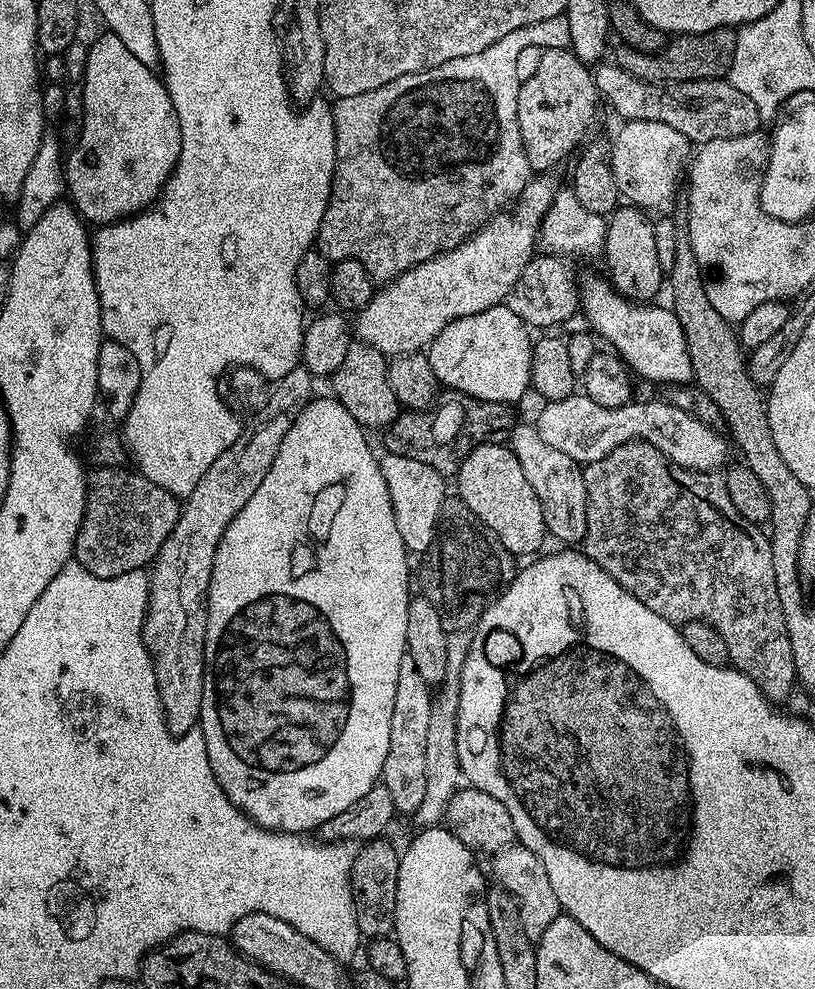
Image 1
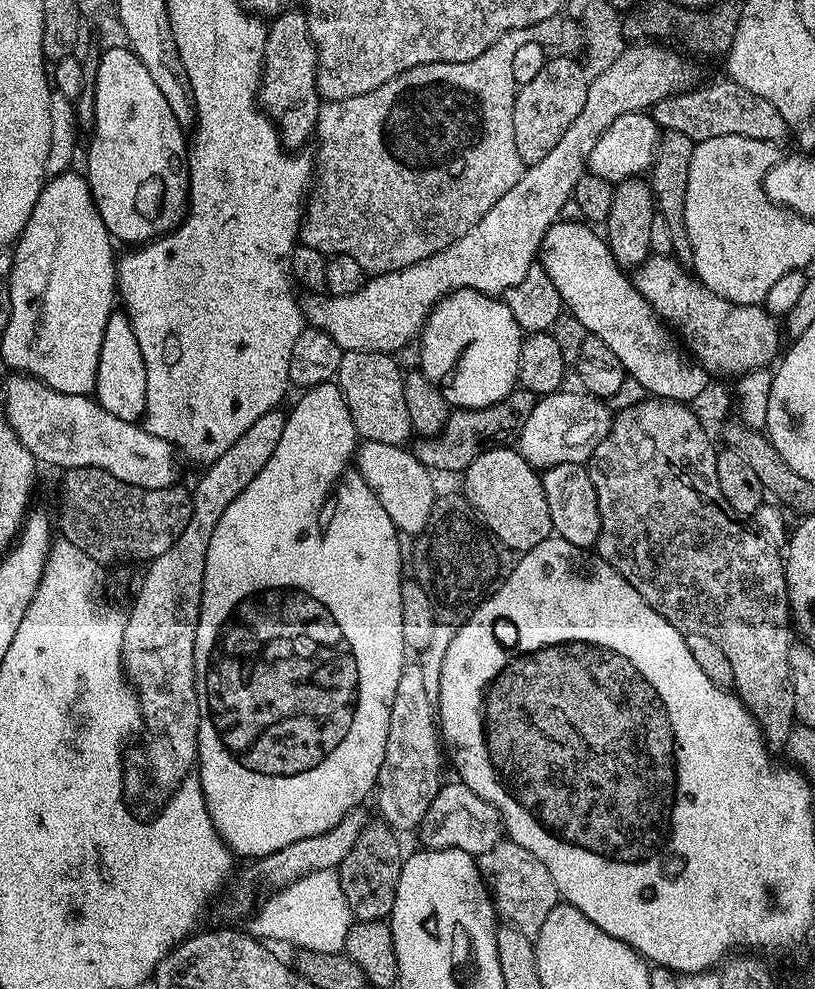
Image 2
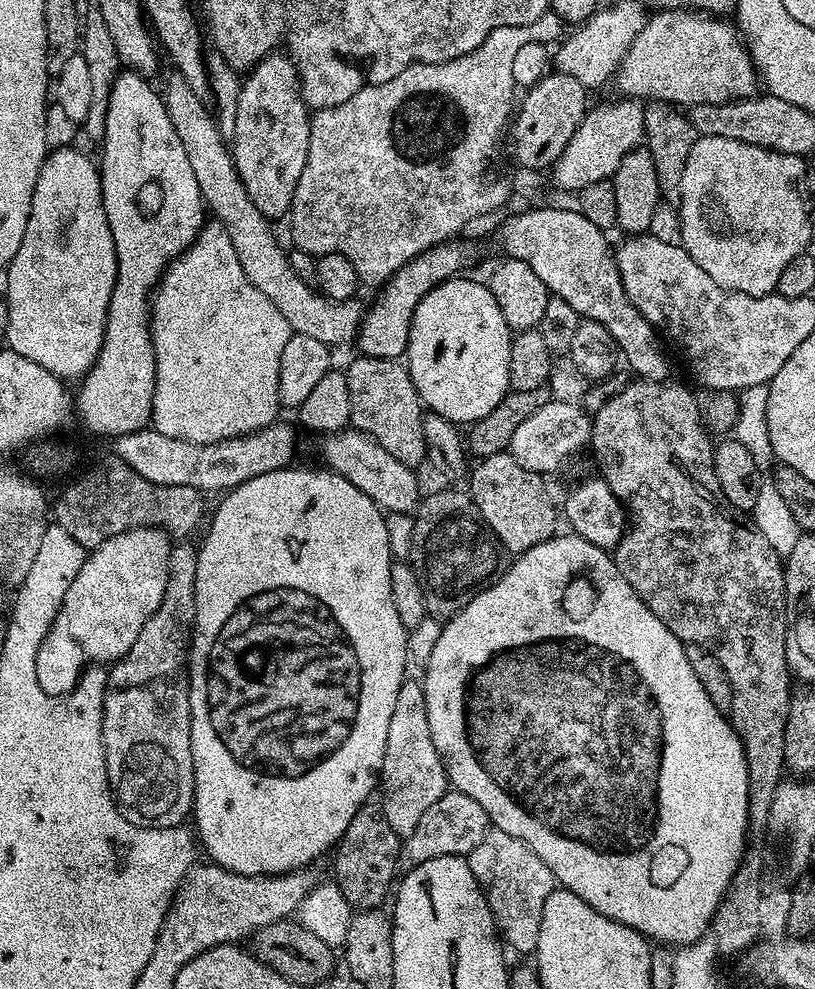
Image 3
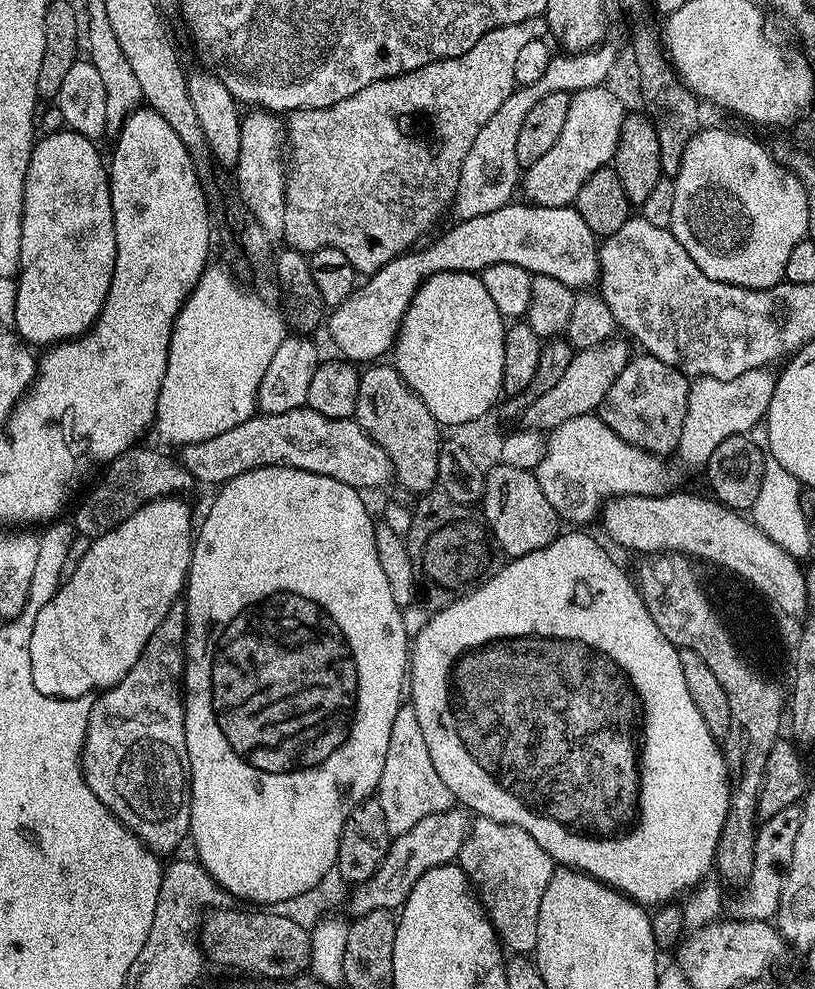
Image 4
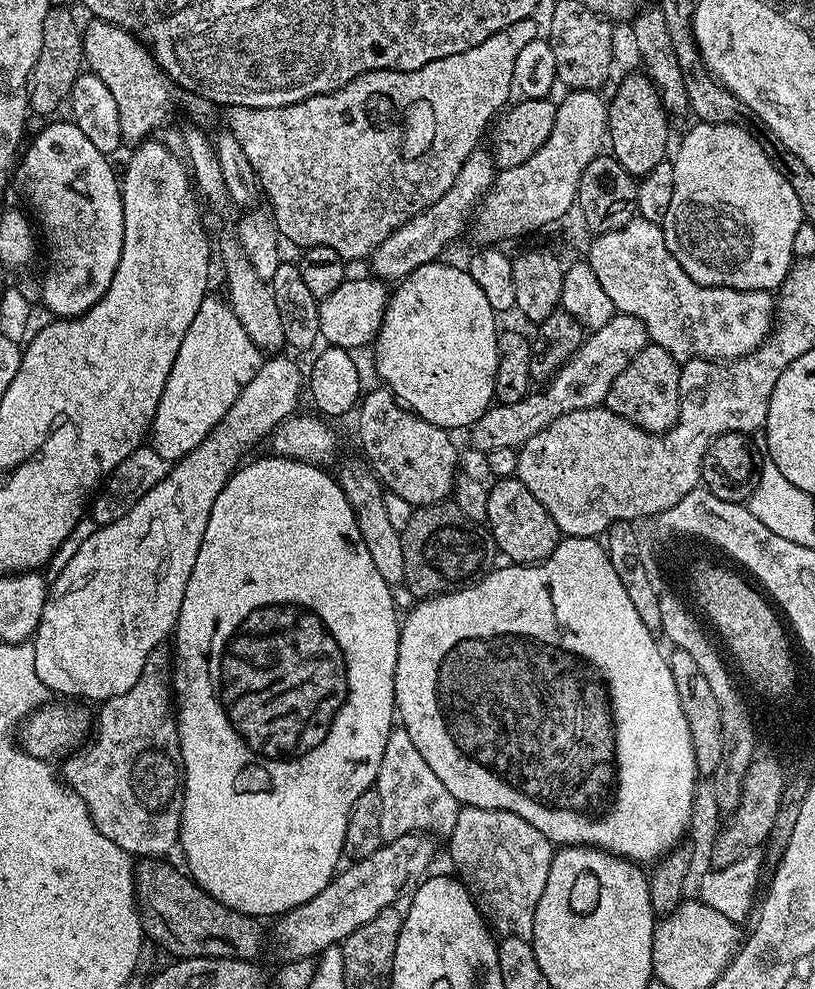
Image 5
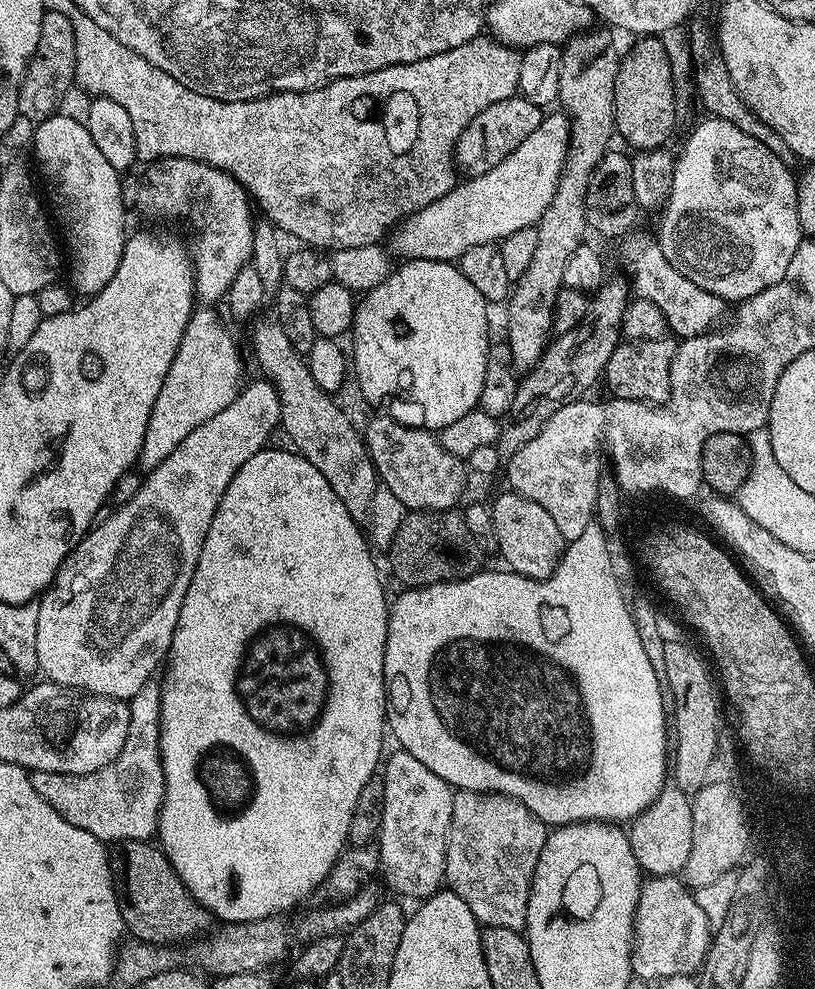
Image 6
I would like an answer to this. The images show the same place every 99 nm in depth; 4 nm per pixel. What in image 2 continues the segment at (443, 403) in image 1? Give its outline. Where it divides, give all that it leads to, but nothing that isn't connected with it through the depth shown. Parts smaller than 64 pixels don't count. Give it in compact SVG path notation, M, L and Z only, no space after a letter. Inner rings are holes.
M532 392L513 394L485 408L457 408L449 414L448 424L439 438L420 438L410 451L433 473L456 472L462 474L482 454L491 448L515 445L522 434L522 426L530 419L538 397ZM520 395L520 396L519 396ZM417 443L417 444L416 444ZM416 444L416 445L415 445Z

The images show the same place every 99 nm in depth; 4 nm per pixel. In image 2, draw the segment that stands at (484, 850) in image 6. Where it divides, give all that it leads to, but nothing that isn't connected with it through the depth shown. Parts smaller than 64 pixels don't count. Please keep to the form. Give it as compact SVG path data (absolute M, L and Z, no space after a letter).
M507 838L483 852L478 857L478 863L480 876L488 885L497 913L507 923L522 930L522 934L535 938L542 930L542 922L546 922L550 910L554 910L560 900L560 892L554 886L554 878L550 878L550 870L546 870L546 866L542 866L542 862L538 862L530 850Z

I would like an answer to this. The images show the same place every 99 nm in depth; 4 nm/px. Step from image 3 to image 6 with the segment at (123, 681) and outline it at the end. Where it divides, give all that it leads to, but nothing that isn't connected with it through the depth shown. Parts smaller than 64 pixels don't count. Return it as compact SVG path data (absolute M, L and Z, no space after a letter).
M150 682L146 686L142 686L142 690L138 690L138 694L132 697L128 709L130 710L130 730L128 731L126 744L122 746L122 754L118 754L118 758L114 758L114 762L102 766L102 770L94 770L90 774L31 773L34 790L38 790L40 797L50 806L54 806L54 810L58 810L58 814L62 814L62 818L66 818L66 822L70 822L76 828L86 830L86 834L94 834L94 838L105 842L119 842L121 840L151 841L157 835L160 826L160 811L164 805L164 771L162 770L162 758L160 757L160 684Z

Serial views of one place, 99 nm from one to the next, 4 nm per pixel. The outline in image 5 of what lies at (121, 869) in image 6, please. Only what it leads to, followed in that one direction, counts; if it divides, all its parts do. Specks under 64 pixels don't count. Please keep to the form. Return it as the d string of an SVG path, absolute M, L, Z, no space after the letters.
M144 858L135 865L136 903L142 913L144 934L160 948L169 952L169 957L234 958L256 960L266 944L266 932L260 929L261 921L254 916L243 916L230 906L222 906L206 890L196 885L191 875L179 872L164 858Z

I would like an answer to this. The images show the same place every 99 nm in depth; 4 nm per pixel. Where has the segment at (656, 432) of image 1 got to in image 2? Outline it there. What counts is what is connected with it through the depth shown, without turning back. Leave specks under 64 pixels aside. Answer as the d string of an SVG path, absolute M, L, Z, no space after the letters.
M583 390L576 392L551 392L536 401L530 410L530 419L522 426L518 441L518 451L526 462L537 470L553 468L559 464L584 464L594 454L594 450L606 438L612 425L613 409L608 409L599 396L589 396Z

